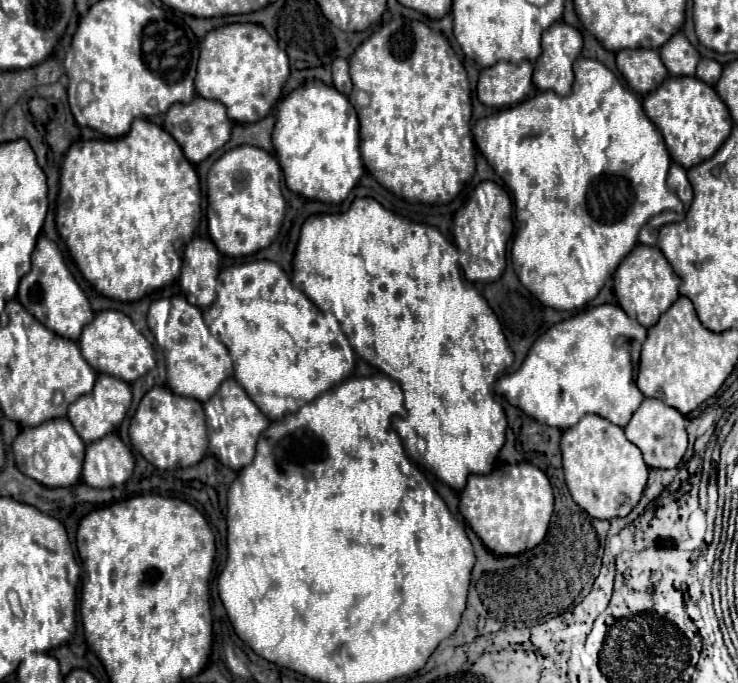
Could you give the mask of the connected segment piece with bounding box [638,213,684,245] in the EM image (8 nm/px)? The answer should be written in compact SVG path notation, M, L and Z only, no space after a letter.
M672 213L672 215L656 215L642 227L638 241L644 243L644 245L656 245L656 235L658 235L660 225L676 223L676 221L682 221L682 219L684 219L684 215L676 215L676 213Z

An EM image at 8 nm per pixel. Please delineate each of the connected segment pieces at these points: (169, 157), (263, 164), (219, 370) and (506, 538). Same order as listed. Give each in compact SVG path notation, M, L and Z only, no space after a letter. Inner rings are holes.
M136 119L132 123L132 129L128 135L118 137L118 139L88 139L88 141L76 141L70 145L70 149L64 155L62 161L62 171L60 171L60 193L58 193L58 205L56 205L56 227L60 237L64 239L64 243L68 245L78 269L82 271L84 279L96 287L96 291L100 291L102 295L116 299L116 301L138 301L142 297L146 297L148 293L162 289L166 283L174 281L180 277L180 267L182 267L182 255L184 255L184 247L188 243L188 239L192 239L198 223L200 223L200 179L198 173L194 169L194 165L184 159L184 153L180 149L180 145L176 143L176 139L162 127L146 121L146 119Z
M254 145L226 151L208 173L208 233L220 253L230 257L252 255L268 247L280 231L286 201L280 191L280 165L274 155Z
M182 295L158 299L150 305L148 327L155 337L157 347L166 355L168 387L172 389L172 393L198 401L208 401L208 397L216 393L224 377L234 377L234 361L230 359L224 343L208 331L208 325L202 319L202 314L204 318L208 313L208 307L200 309L196 305L190 305L188 299Z
M516 463L490 475L470 475L460 493L460 513L482 543L496 555L534 549L544 539L554 515L554 493L548 477L530 463Z

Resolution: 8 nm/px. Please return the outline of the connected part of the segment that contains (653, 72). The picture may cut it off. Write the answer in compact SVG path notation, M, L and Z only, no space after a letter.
M622 49L616 53L616 65L630 89L640 95L656 89L668 75L656 49Z

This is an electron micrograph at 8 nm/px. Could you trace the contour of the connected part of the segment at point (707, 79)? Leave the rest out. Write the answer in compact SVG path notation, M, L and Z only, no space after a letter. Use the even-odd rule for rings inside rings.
M700 59L698 69L696 69L696 77L700 77L704 83L716 85L720 73L722 73L722 65L718 61L714 61L714 59Z

